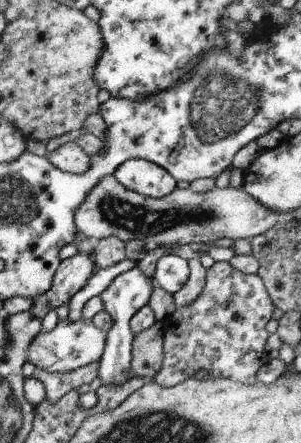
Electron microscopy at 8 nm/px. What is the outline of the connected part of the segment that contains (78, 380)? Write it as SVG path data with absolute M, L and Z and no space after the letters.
M93 361L84 367L66 373L52 373L37 368L30 377L37 377L45 387L47 400L51 404L58 403L64 394L82 387L84 383L92 383L99 375L99 361Z

